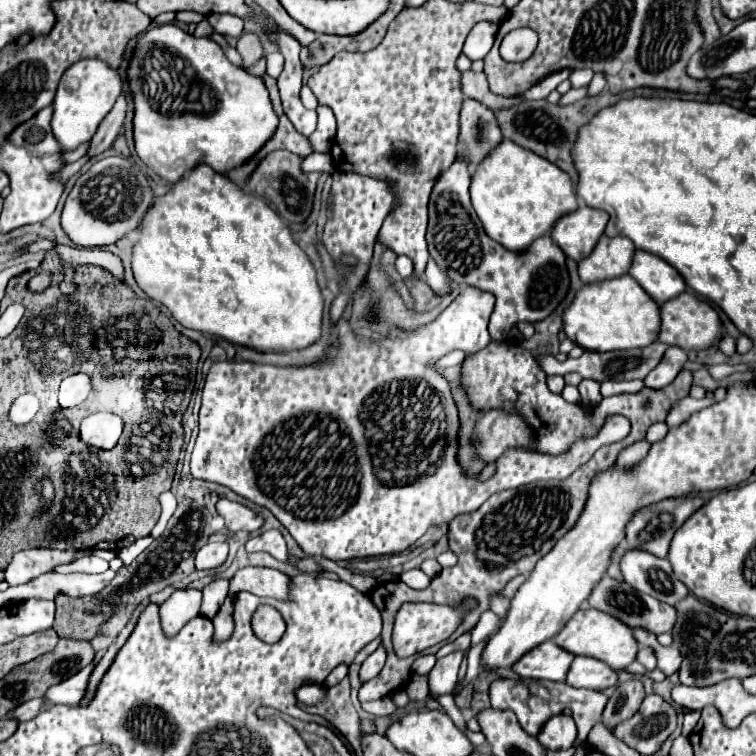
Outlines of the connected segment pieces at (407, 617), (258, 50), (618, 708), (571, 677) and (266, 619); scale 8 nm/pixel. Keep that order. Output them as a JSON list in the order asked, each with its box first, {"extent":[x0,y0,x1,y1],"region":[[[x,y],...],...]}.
[{"extent":[394,601,474,657],"region":[[[466,601],[460,607],[444,607],[444,605],[426,605],[426,603],[410,603],[404,605],[398,615],[396,615],[396,623],[394,623],[394,651],[400,657],[412,657],[416,653],[422,653],[424,649],[448,639],[456,627],[462,621],[462,615],[468,607],[474,607],[474,601]]]},{"extent":[236,33,262,65],"region":[[[248,33],[248,35],[242,35],[238,39],[238,45],[236,49],[240,51],[240,55],[244,57],[244,63],[246,65],[252,65],[256,63],[260,57],[262,57],[262,41],[260,41],[260,35],[256,33]]]},{"extent":[602,679,644,729],"region":[[[632,679],[632,681],[618,683],[612,697],[606,703],[602,721],[606,723],[608,729],[612,729],[616,723],[630,719],[638,711],[642,699],[644,699],[644,685],[640,681]]]},{"extent":[566,657,618,691],"region":[[[576,657],[572,661],[572,667],[568,669],[566,683],[570,687],[602,691],[602,689],[614,687],[618,683],[618,673],[612,667],[608,667],[606,663],[600,663],[598,659]]]},{"extent":[252,605,286,643],"region":[[[260,605],[252,615],[252,629],[262,641],[276,643],[284,635],[286,625],[276,609],[272,609],[270,605]]]}]

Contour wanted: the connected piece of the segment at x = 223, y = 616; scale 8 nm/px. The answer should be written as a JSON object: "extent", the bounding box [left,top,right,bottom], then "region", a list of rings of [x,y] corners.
{"extent":[212,596,234,641],"region":[[[228,596],[220,611],[218,611],[218,615],[212,619],[212,623],[214,623],[214,639],[216,641],[228,639],[228,635],[232,635],[232,631],[234,631],[233,605],[233,599]]]}

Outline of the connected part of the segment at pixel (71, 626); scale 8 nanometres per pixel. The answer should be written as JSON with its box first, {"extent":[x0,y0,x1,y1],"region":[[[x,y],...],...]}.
{"extent":[54,595,106,639],"region":[[[58,595],[56,599],[56,621],[54,621],[54,631],[58,637],[68,637],[68,639],[92,639],[100,633],[100,625],[106,621],[106,615],[94,613],[100,609],[106,601],[98,601],[96,597],[66,597]]]}

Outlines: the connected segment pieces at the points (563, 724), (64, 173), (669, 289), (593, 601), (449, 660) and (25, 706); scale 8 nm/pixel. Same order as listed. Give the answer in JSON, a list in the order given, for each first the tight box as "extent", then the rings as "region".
[{"extent":[536,715,576,751],"region":[[[554,715],[552,719],[548,719],[540,733],[536,735],[536,739],[540,741],[542,747],[552,749],[552,751],[560,751],[560,749],[570,749],[574,739],[576,739],[576,723],[570,715]]]},{"extent":[56,156,90,182],"region":[[[83,156],[79,160],[74,163],[70,163],[63,167],[62,171],[60,171],[56,177],[60,179],[60,181],[67,182],[70,177],[78,173],[82,167],[90,160],[88,156]]]},{"extent":[628,249,686,303],"region":[[[636,249],[632,255],[628,275],[634,277],[656,303],[664,303],[680,295],[686,287],[684,279],[680,279],[680,273],[674,267],[664,263],[664,259],[658,255],[640,249]]]},{"extent":[590,575,676,633],"region":[[[604,575],[602,581],[594,587],[592,595],[590,595],[590,607],[598,609],[598,611],[604,611],[612,617],[616,617],[618,621],[622,621],[624,625],[628,625],[630,629],[646,629],[650,633],[670,633],[672,631],[672,623],[676,619],[676,609],[668,603],[660,603],[658,599],[654,599],[652,595],[644,595],[640,591],[636,591],[634,587],[630,587],[628,583],[624,581],[618,581],[610,575]]]},{"extent":[430,651,464,697],"region":[[[454,651],[436,661],[434,669],[430,671],[430,693],[434,697],[454,691],[462,659],[464,659],[464,651]]]},{"extent":[12,699,46,721],"region":[[[30,699],[28,703],[22,703],[20,707],[16,707],[16,711],[12,711],[12,719],[16,721],[28,721],[28,719],[34,719],[40,711],[46,709],[46,699]]]}]

